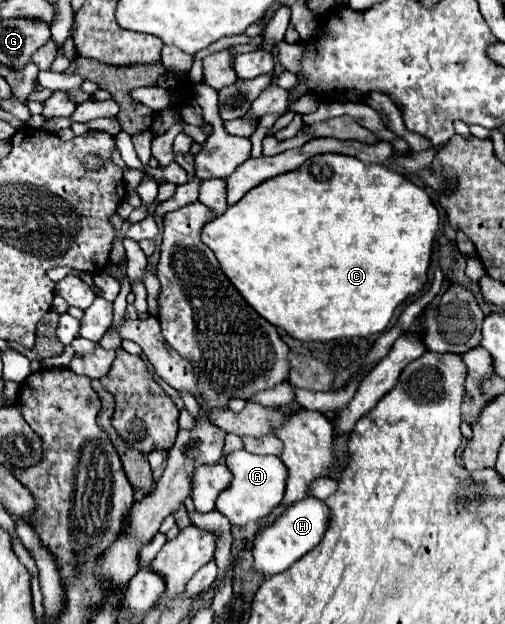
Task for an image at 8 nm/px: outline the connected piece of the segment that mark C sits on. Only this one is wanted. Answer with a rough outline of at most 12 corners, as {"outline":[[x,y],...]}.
{"outline":[[319,154],[211,220],[241,296],[301,341],[387,330],[439,212]]}

